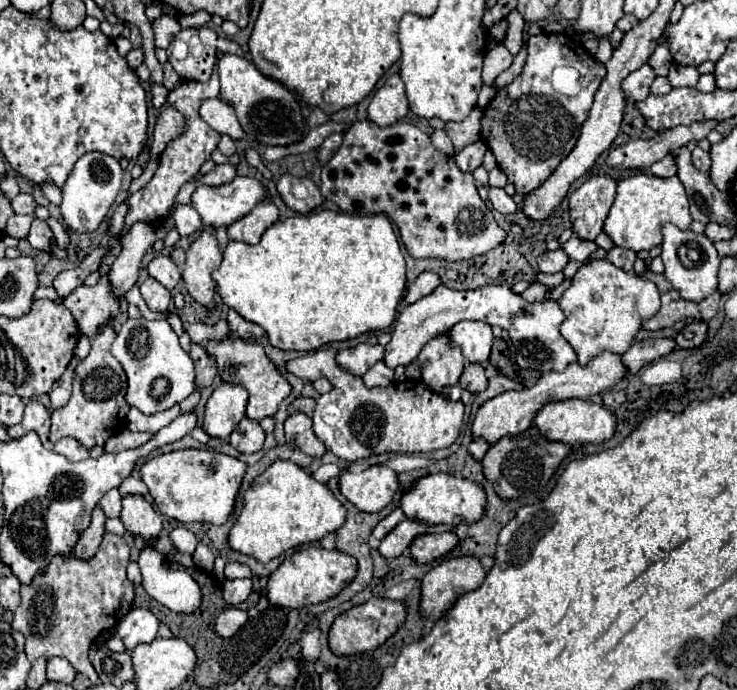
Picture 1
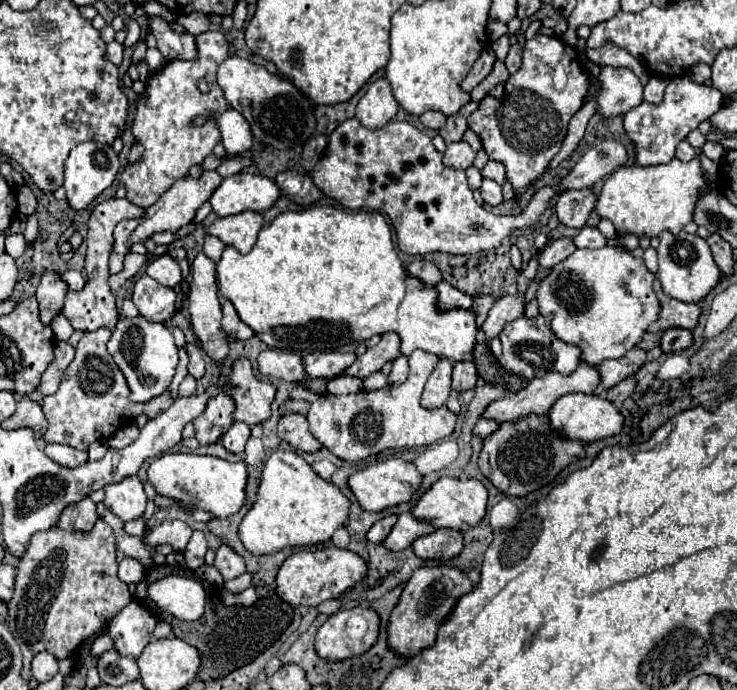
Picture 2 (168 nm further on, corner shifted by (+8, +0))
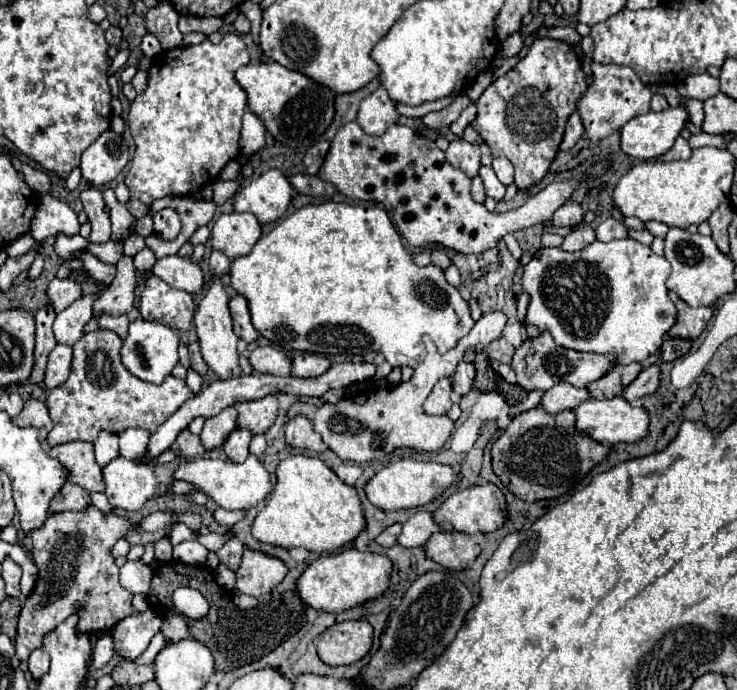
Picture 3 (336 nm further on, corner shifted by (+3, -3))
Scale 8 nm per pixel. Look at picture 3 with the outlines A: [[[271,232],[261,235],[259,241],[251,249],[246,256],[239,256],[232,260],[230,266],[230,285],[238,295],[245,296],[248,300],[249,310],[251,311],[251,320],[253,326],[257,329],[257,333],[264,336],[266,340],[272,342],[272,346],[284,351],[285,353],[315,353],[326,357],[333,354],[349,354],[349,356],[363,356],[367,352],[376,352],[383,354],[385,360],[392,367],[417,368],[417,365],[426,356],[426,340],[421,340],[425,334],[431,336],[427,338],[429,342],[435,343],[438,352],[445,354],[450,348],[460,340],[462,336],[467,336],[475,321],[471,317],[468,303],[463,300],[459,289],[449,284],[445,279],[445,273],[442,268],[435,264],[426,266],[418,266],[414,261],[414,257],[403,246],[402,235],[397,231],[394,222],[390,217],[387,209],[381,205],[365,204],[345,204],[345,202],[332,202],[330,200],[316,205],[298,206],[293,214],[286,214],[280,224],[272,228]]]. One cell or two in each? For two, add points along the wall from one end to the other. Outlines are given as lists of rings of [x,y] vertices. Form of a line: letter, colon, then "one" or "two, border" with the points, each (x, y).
A: one

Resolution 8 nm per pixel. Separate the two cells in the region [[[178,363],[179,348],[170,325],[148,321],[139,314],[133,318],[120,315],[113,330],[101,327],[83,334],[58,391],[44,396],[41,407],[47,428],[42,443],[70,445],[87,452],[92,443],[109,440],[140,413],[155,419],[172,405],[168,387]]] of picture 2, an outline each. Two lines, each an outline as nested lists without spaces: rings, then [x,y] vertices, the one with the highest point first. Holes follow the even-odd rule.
[[[139,314],[133,318],[119,316],[117,325],[111,330],[107,351],[126,378],[130,400],[135,403],[147,404],[154,397],[165,393],[177,373],[179,348],[175,344],[170,325],[148,321]]]
[[[106,327],[83,334],[75,348],[72,363],[64,371],[58,391],[54,395],[44,396],[41,407],[46,417],[47,428],[42,443],[70,445],[87,452],[88,447],[95,441],[109,440],[118,429],[132,424],[132,419],[136,415],[144,413],[152,420],[172,405],[169,390],[154,397],[147,404],[130,400],[126,378],[107,351],[110,336],[111,330]]]

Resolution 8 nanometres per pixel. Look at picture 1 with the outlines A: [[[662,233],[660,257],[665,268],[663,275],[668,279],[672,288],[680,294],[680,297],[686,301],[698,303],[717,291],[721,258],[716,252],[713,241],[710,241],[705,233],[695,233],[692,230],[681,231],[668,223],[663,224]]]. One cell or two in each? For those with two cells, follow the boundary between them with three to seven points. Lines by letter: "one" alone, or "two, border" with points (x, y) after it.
A: one

